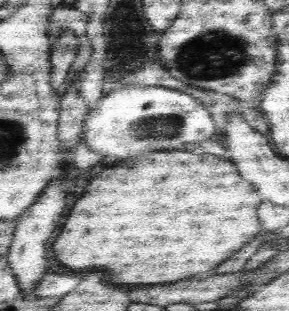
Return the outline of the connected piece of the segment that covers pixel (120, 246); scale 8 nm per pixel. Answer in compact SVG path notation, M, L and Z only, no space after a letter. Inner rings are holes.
M182 151L150 153L146 157L138 157L138 159L132 159L132 161L126 161L122 165L116 165L116 167L110 167L110 169L102 171L90 183L90 187L86 189L82 199L72 207L72 213L66 219L66 225L64 225L64 229L62 229L62 233L56 239L56 245L53 245L53 247L58 261L68 265L70 269L76 269L76 271L90 269L90 271L104 271L104 273L108 271L112 275L110 279L114 283L120 283L120 285L162 285L162 283L172 283L172 281L180 281L180 279L186 279L186 277L192 277L192 275L198 275L198 273L212 271L216 265L220 265L218 261L226 259L224 255L234 253L246 241L250 241L260 229L258 215L256 215L260 203L263 203L263 201L258 197L258 193L252 189L252 185L248 185L248 181L244 181L240 177L236 165L230 163L230 161L224 161L224 159L214 157L214 155L204 155L204 153L182 153Z

